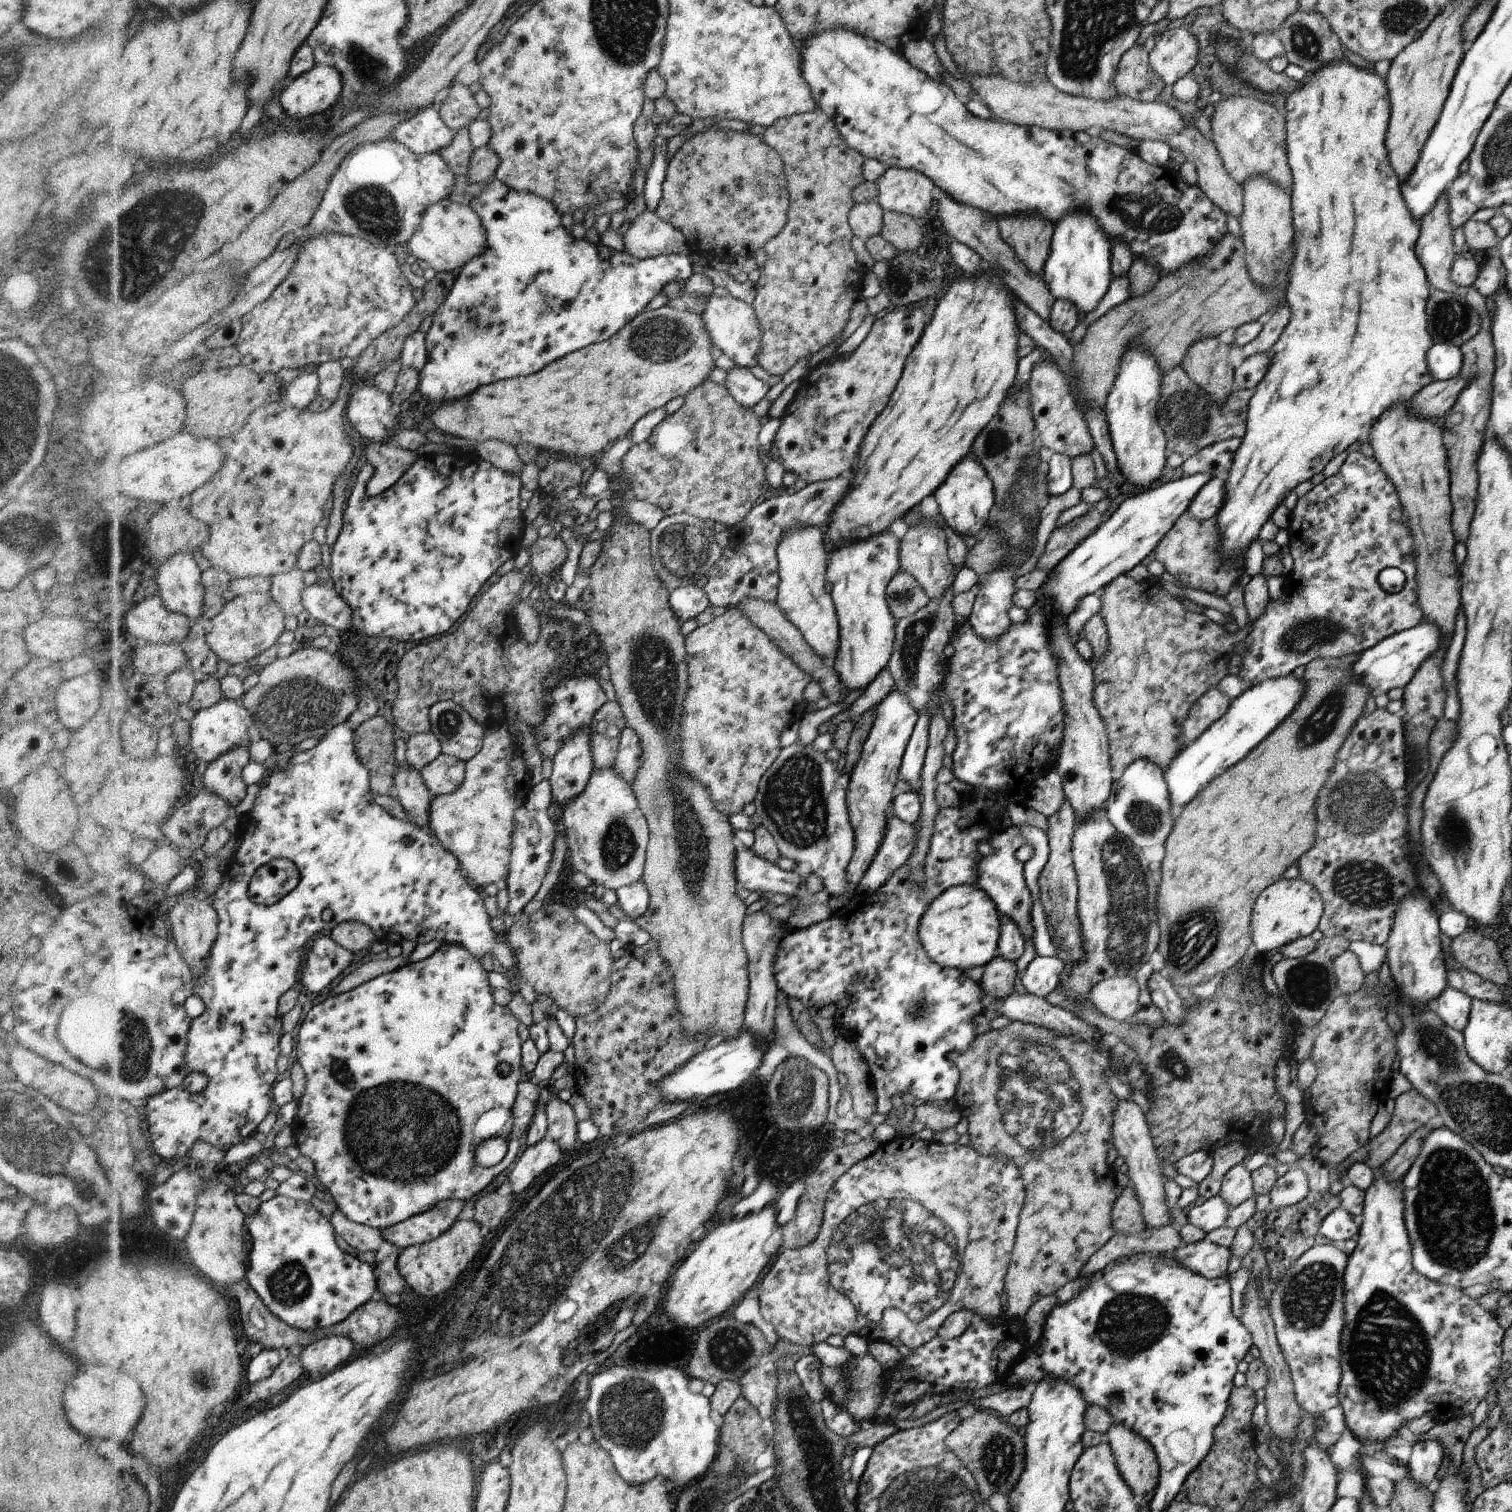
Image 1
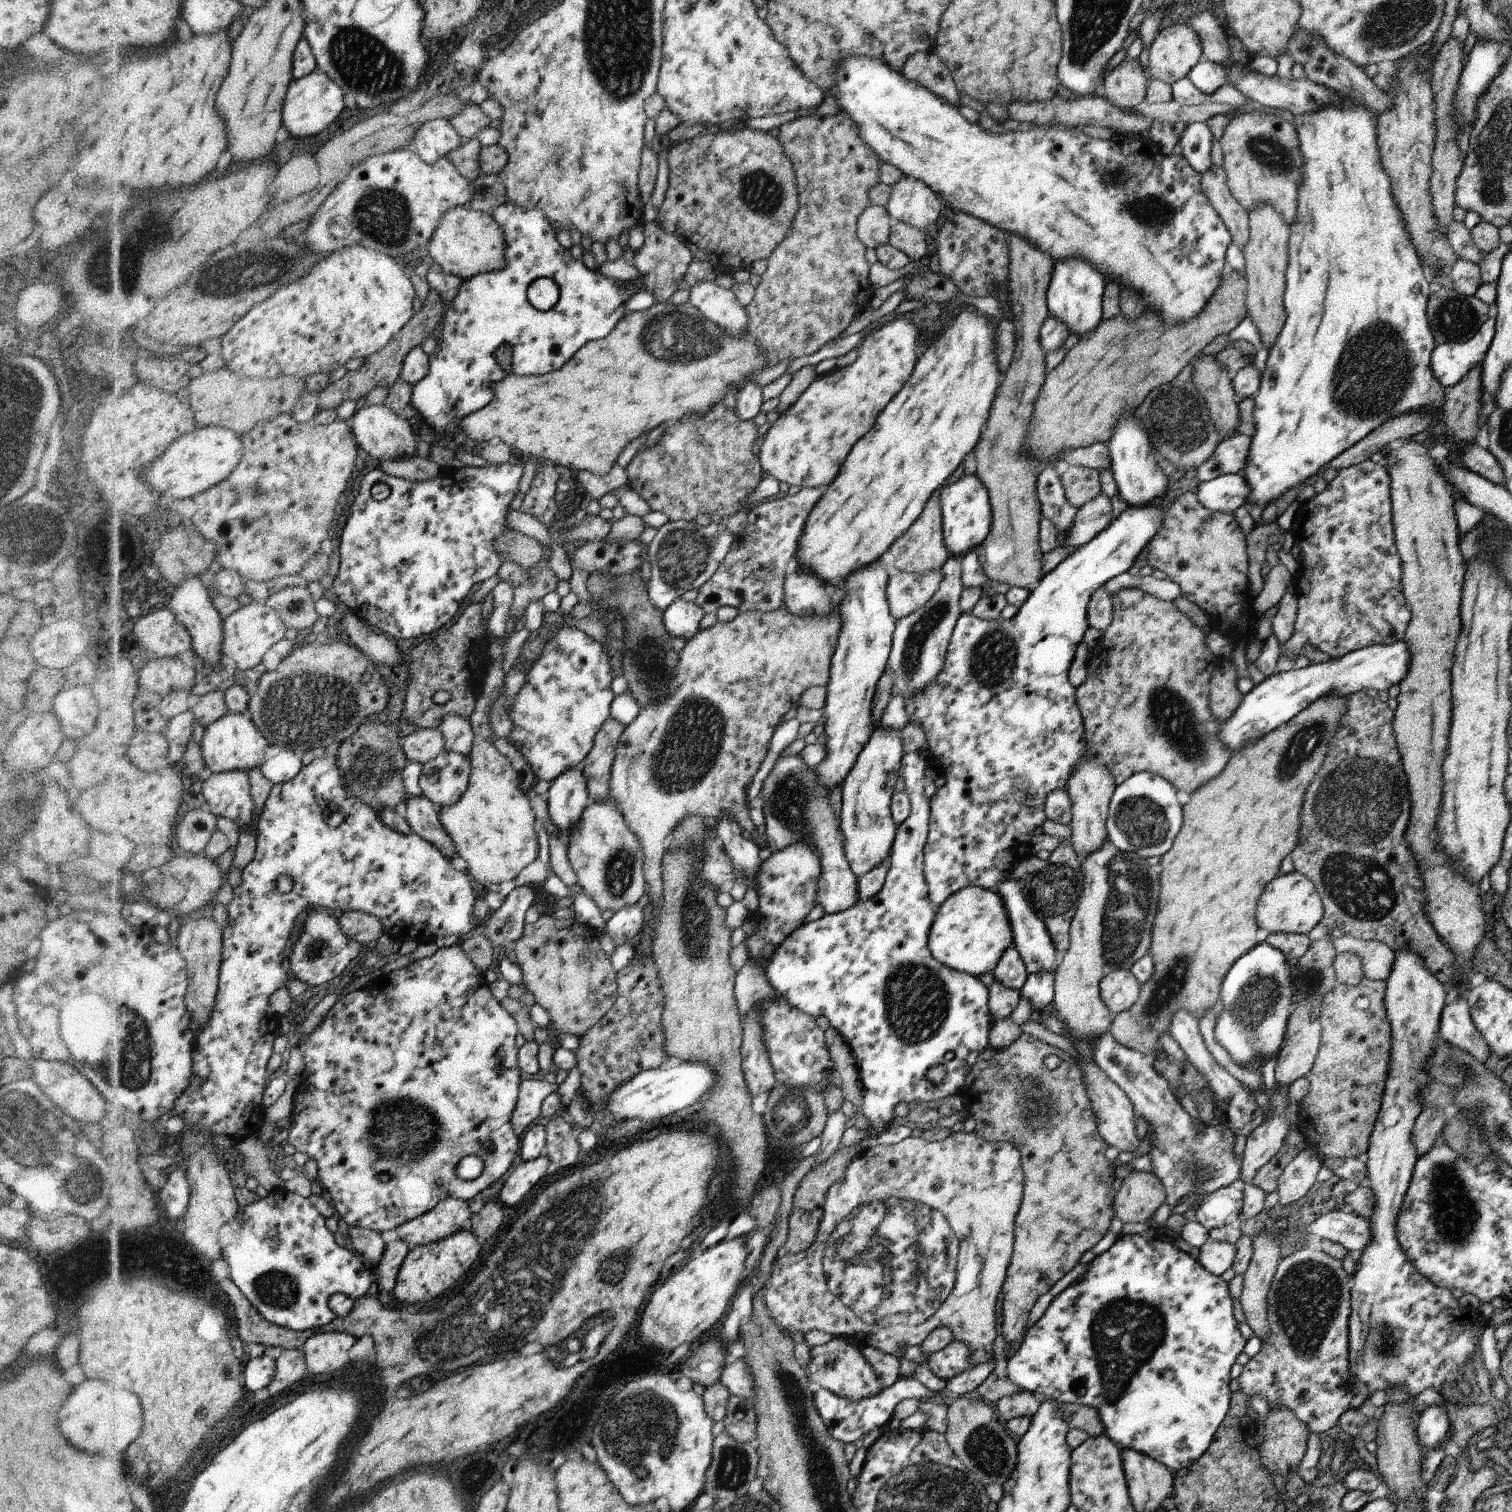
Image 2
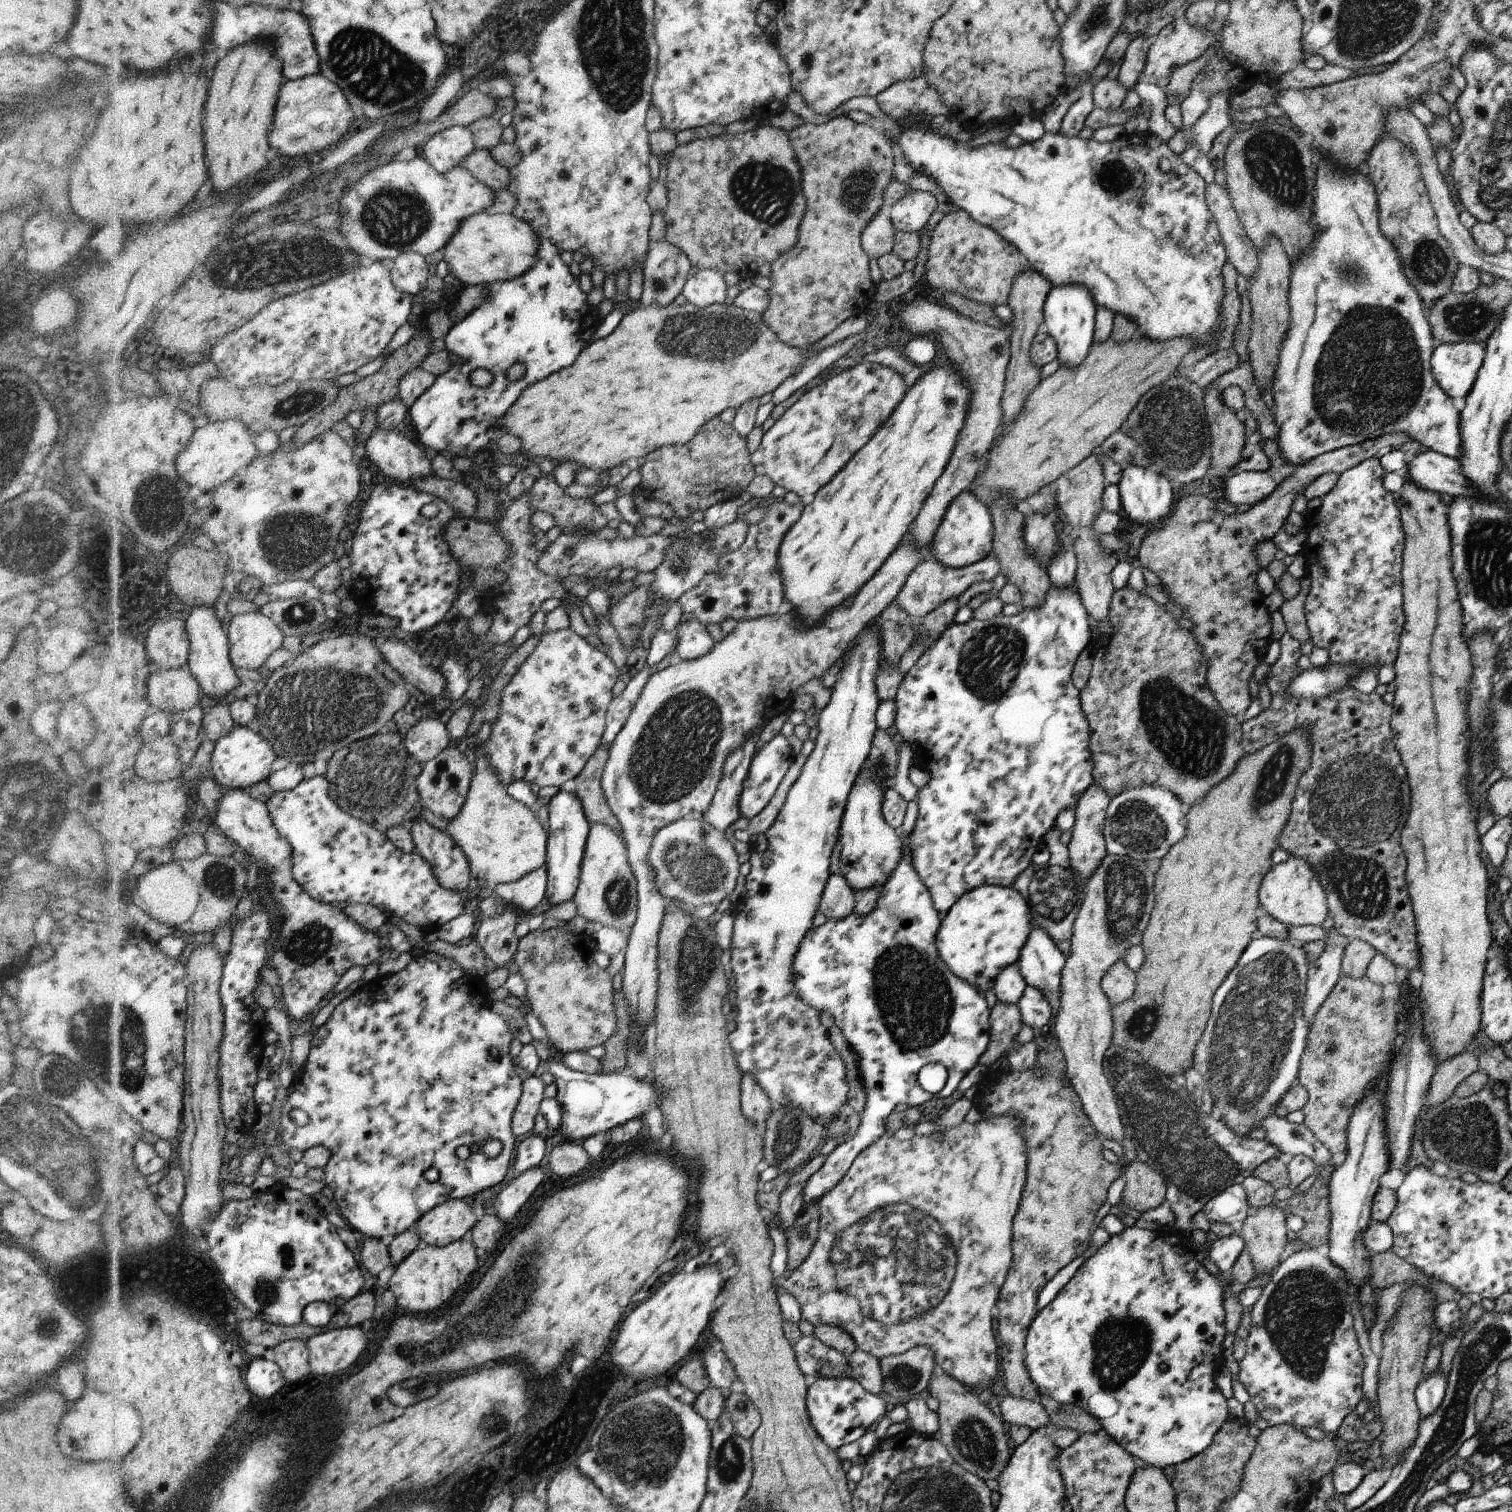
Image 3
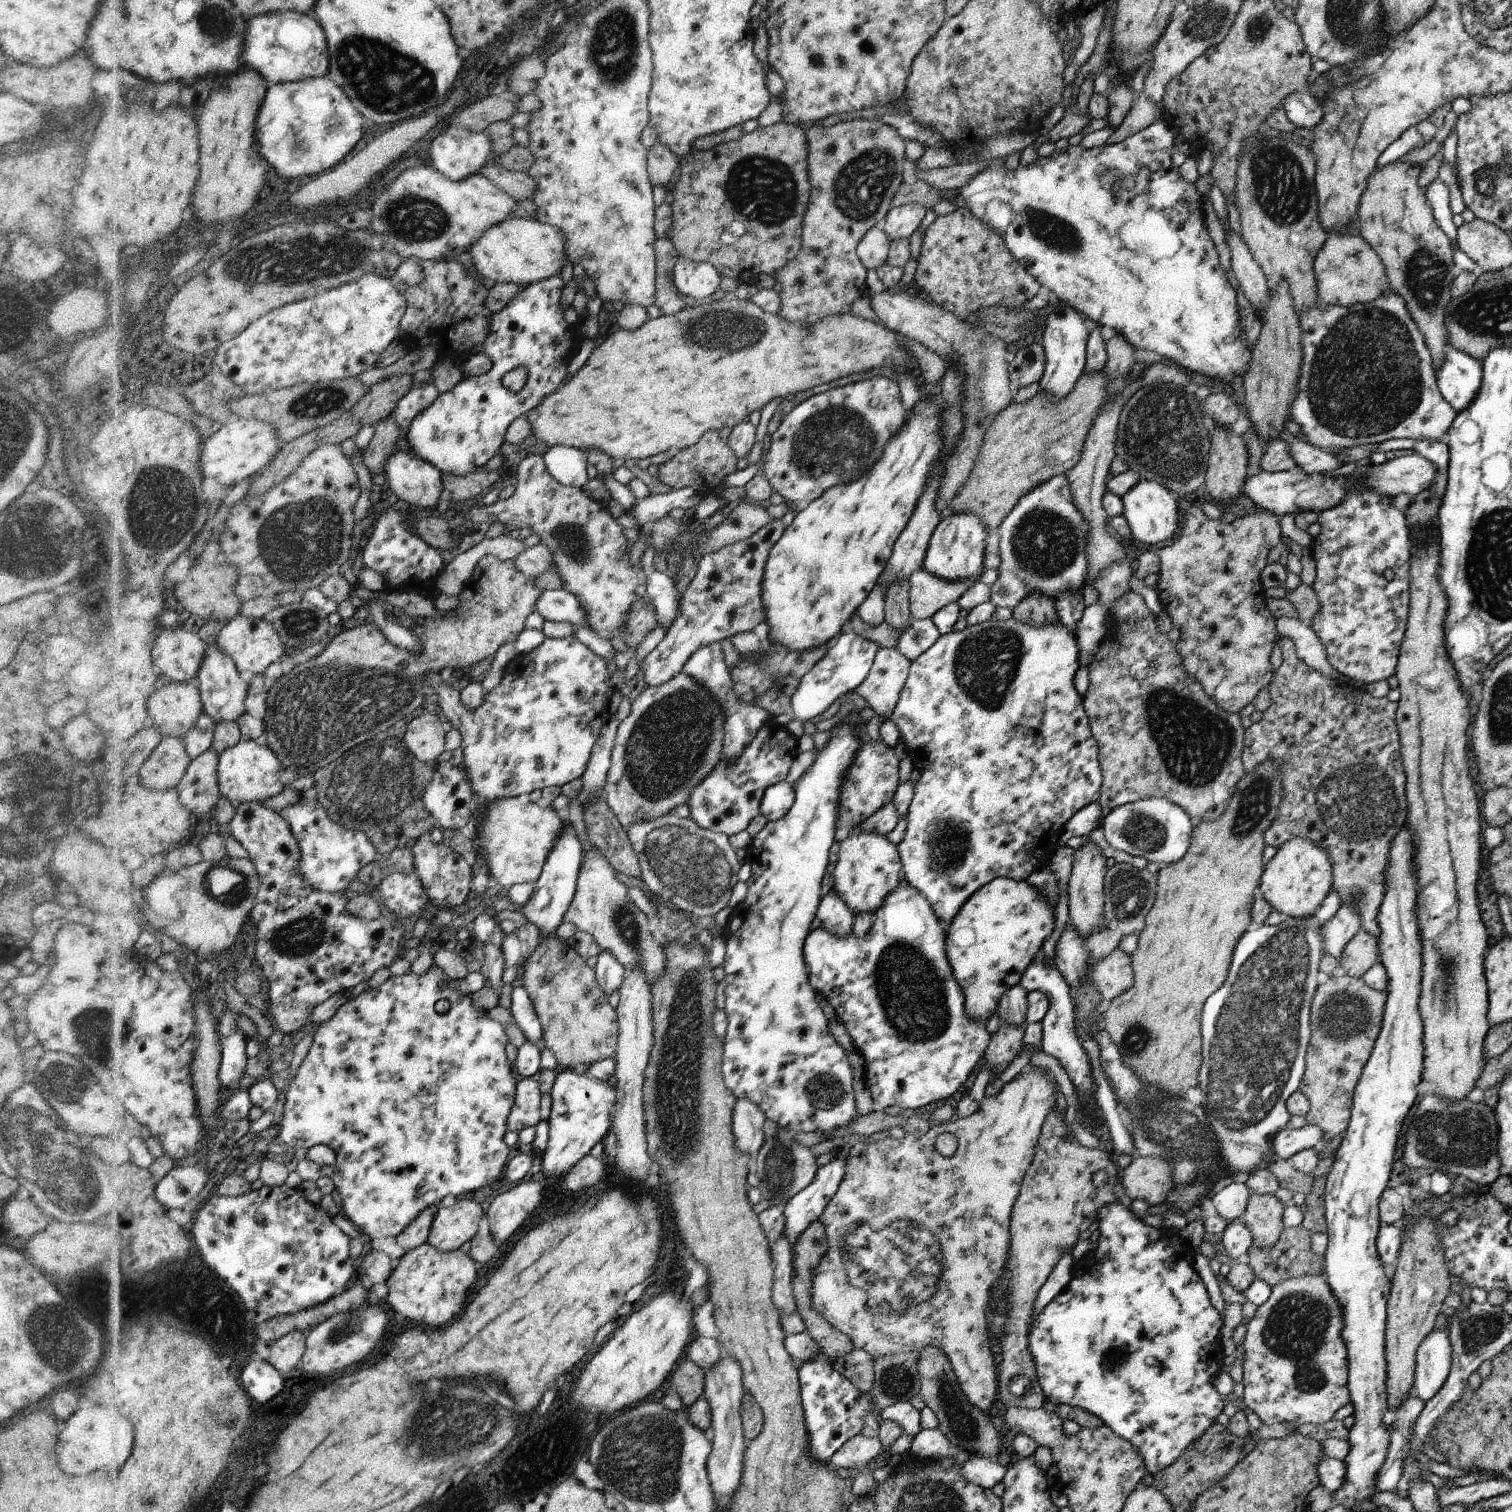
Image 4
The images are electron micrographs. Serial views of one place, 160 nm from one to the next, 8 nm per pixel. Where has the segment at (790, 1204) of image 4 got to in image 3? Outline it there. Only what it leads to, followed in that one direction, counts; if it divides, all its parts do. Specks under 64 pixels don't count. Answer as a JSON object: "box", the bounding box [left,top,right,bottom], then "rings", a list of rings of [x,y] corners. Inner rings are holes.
{"box":[793,837,992,1210],"rings":[[[909,837],[904,842],[901,862],[879,890],[876,908],[866,916],[852,913],[845,919],[828,919],[822,926],[813,927],[802,939],[793,962],[796,991],[807,1005],[832,1013],[835,1025],[857,1054],[867,1094],[856,1135],[852,1140],[838,1145],[827,1156],[822,1167],[805,1182],[802,1210],[832,1191],[847,1174],[854,1159],[882,1138],[887,1130],[885,1120],[898,1104],[916,1107],[934,1098],[941,1100],[950,1096],[968,1071],[980,1063],[981,1056],[992,1042],[992,1011],[988,1009],[985,994],[970,982],[957,977],[937,951],[937,932],[941,927],[939,912],[931,892],[914,868],[908,843]],[[934,1063],[943,1064],[948,1073],[946,1084],[939,1093],[925,1091],[918,1082],[919,1070]]]}

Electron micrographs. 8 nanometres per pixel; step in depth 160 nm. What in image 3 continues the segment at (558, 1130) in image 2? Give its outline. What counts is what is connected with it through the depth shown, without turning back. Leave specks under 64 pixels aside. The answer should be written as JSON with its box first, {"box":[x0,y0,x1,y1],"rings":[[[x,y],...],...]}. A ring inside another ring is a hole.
{"box":[546,1141,590,1178],"rings":[[[566,1141],[553,1148],[546,1170],[554,1170],[558,1176],[568,1178],[582,1172],[590,1164],[590,1159],[581,1144]]]}

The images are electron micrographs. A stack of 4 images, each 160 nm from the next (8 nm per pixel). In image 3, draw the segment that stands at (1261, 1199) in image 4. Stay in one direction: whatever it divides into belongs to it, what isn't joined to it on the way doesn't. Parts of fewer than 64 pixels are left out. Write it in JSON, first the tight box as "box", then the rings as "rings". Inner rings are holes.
{"box":[1240,1204,1288,1276],"rings":[[[1274,1204],[1258,1207],[1254,1214],[1250,1214],[1243,1220],[1243,1227],[1240,1236],[1245,1240],[1246,1249],[1250,1254],[1254,1268],[1255,1276],[1266,1274],[1273,1268],[1276,1270],[1280,1254],[1286,1246],[1288,1236],[1286,1214],[1282,1209]]]}

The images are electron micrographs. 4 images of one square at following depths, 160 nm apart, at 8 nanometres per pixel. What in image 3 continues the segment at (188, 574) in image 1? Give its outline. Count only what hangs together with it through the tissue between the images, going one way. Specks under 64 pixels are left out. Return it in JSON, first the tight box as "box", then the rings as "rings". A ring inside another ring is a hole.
{"box":[187,605,240,699],"rings":[[[199,605],[193,608],[187,619],[187,627],[192,639],[192,654],[189,668],[200,681],[203,692],[213,698],[223,699],[232,694],[240,684],[240,676],[236,672],[237,666],[231,657],[231,640],[228,633],[227,622],[220,621],[220,616],[214,607]]]}

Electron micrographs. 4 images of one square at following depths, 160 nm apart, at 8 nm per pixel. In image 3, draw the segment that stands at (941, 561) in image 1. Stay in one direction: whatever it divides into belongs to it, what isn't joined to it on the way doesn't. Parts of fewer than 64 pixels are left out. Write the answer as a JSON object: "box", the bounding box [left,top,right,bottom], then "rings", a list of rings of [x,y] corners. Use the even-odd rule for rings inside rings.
{"box":[897,299,1011,549],"rings":[[[912,299],[904,303],[901,310],[897,310],[904,328],[917,336],[932,336],[944,350],[947,362],[960,370],[960,374],[969,382],[972,392],[966,424],[962,428],[962,436],[958,436],[956,450],[953,452],[949,464],[944,468],[928,498],[922,504],[918,516],[913,521],[909,532],[904,534],[906,541],[912,541],[917,547],[930,549],[933,534],[942,522],[950,503],[964,491],[968,490],[975,476],[986,464],[986,454],[997,437],[998,430],[1003,424],[1001,396],[1004,390],[1005,374],[1011,359],[1011,339],[1006,336],[1004,328],[991,327],[970,317],[929,302],[926,299]]]}

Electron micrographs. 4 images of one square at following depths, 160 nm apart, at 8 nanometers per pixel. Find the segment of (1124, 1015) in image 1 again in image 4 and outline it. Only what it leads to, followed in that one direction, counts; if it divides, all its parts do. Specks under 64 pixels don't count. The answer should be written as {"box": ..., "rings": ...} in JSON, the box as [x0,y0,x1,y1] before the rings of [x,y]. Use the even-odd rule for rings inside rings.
{"box":[1092,946,1133,1003],"rings":[[[1118,946],[1093,966],[1092,982],[1105,1003],[1129,990],[1133,986],[1132,957]]]}

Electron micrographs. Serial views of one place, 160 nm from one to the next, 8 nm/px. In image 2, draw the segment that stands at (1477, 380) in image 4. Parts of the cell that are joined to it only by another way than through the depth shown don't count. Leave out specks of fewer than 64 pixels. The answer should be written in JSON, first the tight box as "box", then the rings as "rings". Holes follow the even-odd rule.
{"box":[1430,311,1496,388],"rings":[[[1495,311],[1468,342],[1436,345],[1430,365],[1434,377],[1444,388],[1458,384],[1478,362],[1484,360],[1494,338],[1496,326]]]}

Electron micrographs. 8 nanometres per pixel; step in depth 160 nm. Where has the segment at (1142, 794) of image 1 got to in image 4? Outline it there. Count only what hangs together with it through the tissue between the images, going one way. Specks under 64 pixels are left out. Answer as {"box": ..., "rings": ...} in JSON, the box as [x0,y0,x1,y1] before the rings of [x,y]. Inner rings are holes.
{"box":[1100,798,1194,866],"rings":[[[1145,798],[1111,810],[1100,824],[1110,846],[1160,866],[1180,860],[1192,842],[1194,821],[1180,806],[1165,798]]]}

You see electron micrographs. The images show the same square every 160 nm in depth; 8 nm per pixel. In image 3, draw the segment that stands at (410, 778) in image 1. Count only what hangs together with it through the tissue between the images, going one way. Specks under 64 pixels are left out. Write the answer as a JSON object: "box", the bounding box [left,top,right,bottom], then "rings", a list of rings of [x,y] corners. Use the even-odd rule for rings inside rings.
{"box":[409,820,475,892],"rings":[[[416,820],[409,825],[415,852],[430,866],[441,887],[462,892],[475,885],[465,851],[447,831],[432,827],[425,820]]]}

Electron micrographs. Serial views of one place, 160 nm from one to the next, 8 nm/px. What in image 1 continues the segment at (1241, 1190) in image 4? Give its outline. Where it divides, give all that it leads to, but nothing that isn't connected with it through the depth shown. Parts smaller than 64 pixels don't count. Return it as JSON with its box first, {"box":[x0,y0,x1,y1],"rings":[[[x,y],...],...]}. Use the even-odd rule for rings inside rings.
{"box":[1187,1194,1231,1234],"rings":[[[1218,1194],[1206,1199],[1200,1206],[1196,1204],[1187,1214],[1187,1220],[1208,1234],[1225,1224],[1231,1209],[1231,1206]]]}

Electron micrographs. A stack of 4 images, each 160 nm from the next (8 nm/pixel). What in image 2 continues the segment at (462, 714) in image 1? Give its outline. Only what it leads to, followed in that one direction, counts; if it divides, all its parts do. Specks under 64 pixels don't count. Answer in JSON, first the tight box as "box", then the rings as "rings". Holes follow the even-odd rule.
{"box":[438,714,474,756],"rings":[[[446,714],[438,730],[444,738],[445,751],[453,751],[464,756],[471,753],[474,744],[474,732],[468,717]]]}

